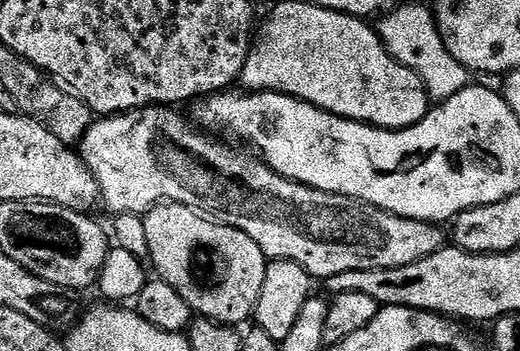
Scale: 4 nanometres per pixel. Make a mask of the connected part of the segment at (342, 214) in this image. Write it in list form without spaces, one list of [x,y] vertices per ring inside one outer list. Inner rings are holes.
[[[149,105],[141,107],[135,111],[123,111],[121,115],[109,115],[100,117],[89,127],[87,134],[84,135],[82,142],[79,144],[78,151],[82,156],[87,167],[92,168],[98,185],[100,186],[100,198],[112,210],[113,216],[125,215],[127,211],[135,215],[144,215],[152,210],[158,203],[181,203],[187,207],[195,207],[201,212],[207,213],[212,217],[219,217],[230,227],[237,227],[239,231],[244,231],[256,242],[262,249],[265,259],[275,261],[277,259],[289,259],[292,263],[302,265],[316,281],[327,281],[338,273],[350,273],[351,271],[369,271],[370,269],[386,269],[387,267],[397,267],[398,265],[410,265],[422,257],[430,257],[430,253],[440,250],[445,246],[446,235],[444,235],[439,226],[434,223],[423,223],[417,219],[407,219],[398,217],[381,207],[370,205],[361,199],[346,197],[345,195],[335,195],[326,193],[322,189],[307,187],[304,183],[296,183],[293,179],[287,179],[278,174],[277,171],[268,167],[267,163],[260,158],[259,154],[245,149],[243,146],[231,147],[228,143],[223,143],[223,138],[201,129],[191,118],[187,119],[184,115],[179,115],[179,110],[173,109],[168,105]]]

